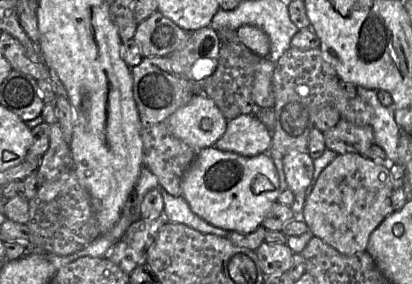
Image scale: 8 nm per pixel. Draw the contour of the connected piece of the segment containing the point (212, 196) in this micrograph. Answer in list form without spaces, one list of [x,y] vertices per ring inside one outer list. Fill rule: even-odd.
[[[212,146],[197,152],[182,179],[181,191],[191,210],[211,225],[230,232],[252,233],[277,202],[280,183],[269,153],[245,157]]]

